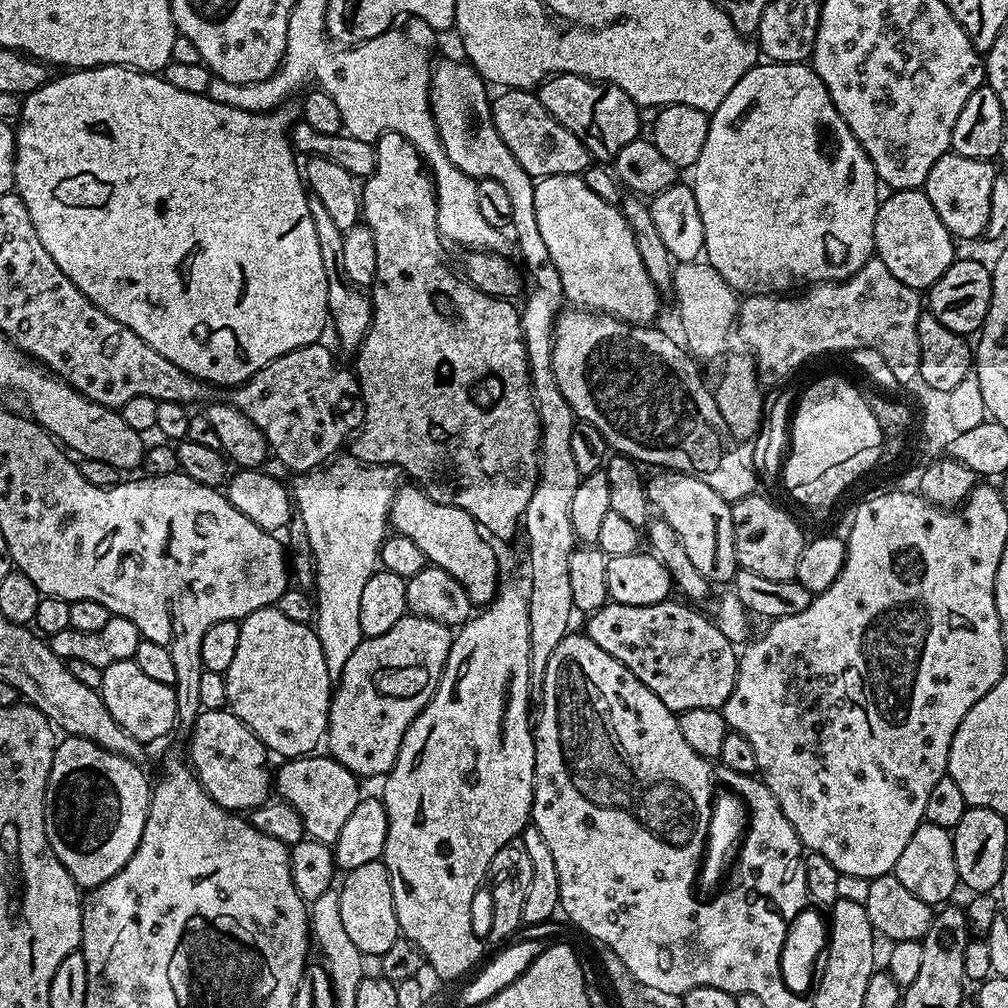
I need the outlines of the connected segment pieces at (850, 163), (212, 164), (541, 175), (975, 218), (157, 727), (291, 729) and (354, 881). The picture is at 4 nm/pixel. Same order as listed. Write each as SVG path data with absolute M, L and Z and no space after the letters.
M763 63L757 68L749 67L740 75L734 96L735 99L744 100L744 109L737 116L724 116L723 111L711 113L702 158L694 169L696 175L694 191L698 198L698 210L702 210L702 226L706 230L704 260L714 268L715 273L726 282L740 302L757 297L798 296L818 286L841 286L846 284L849 276L858 274L876 258L874 222L876 212L880 208L882 183L868 151L859 144L846 122L839 116L826 86L807 63Z
M101 64L98 68L82 68L69 71L67 74L69 76L65 80L60 80L57 84L45 83L39 90L29 92L23 97L23 108L18 119L18 127L15 129L16 145L20 148L19 195L26 198L26 202L34 214L38 234L42 238L46 250L50 250L54 262L58 262L58 266L62 266L66 278L70 278L70 282L74 282L74 286L78 286L78 290L82 290L82 294L86 294L86 298L90 303L99 312L106 314L106 318L118 322L118 326L122 326L130 334L134 334L142 342L146 342L146 346L158 350L158 354L170 358L170 362L174 362L188 372L198 374L207 380L217 382L245 380L250 374L268 368L282 358L290 358L307 348L323 345L327 341L328 331L332 328L330 274L326 274L326 258L322 258L322 242L318 242L318 222L314 222L314 210L312 209L314 197L308 186L308 179L304 176L302 156L298 152L295 143L290 139L290 129L293 127L294 118L286 118L286 110L273 110L265 114L262 112L247 112L229 104L214 102L206 94L175 89L167 79L161 78L159 80L156 77L159 75L129 68L123 64Z
M513 88L500 95L504 96L497 100L495 97L494 100L496 128L502 139L508 143L510 154L514 154L514 158L532 181L567 176L581 167L584 143L566 125L560 124L546 111L535 91Z
M951 147L938 155L927 171L923 185L924 193L934 202L938 218L947 226L953 237L975 237L986 218L990 202L990 190L998 183L996 165L987 156L971 156L956 152Z
M139 663L119 664L117 668L107 669L102 696L112 716L113 725L119 731L121 728L133 740L133 745L159 746L166 738L170 738L170 734L174 734L174 726L178 726L179 691L170 686L158 686L158 682L146 678Z
M283 606L250 614L240 625L238 654L226 675L231 711L257 728L282 757L302 759L323 745L334 670L313 625L297 622Z
M383 858L358 866L349 871L346 878L348 881L342 885L346 926L350 926L350 934L354 934L358 946L364 948L368 954L383 954L395 944L401 943L393 875Z

